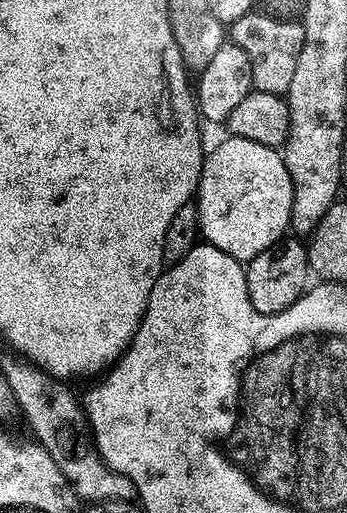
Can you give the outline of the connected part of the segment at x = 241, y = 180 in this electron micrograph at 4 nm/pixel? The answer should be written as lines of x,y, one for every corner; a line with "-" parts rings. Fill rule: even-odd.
232,135
224,139
206,153
199,175
199,231
206,243
225,250
234,260
246,262
288,235
293,182
274,147

